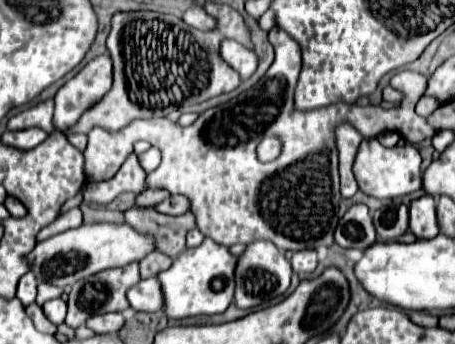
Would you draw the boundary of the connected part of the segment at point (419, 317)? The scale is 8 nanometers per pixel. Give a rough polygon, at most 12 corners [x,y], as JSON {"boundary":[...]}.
{"boundary":[[410,312],[420,326],[438,326],[438,318],[426,312]]}

